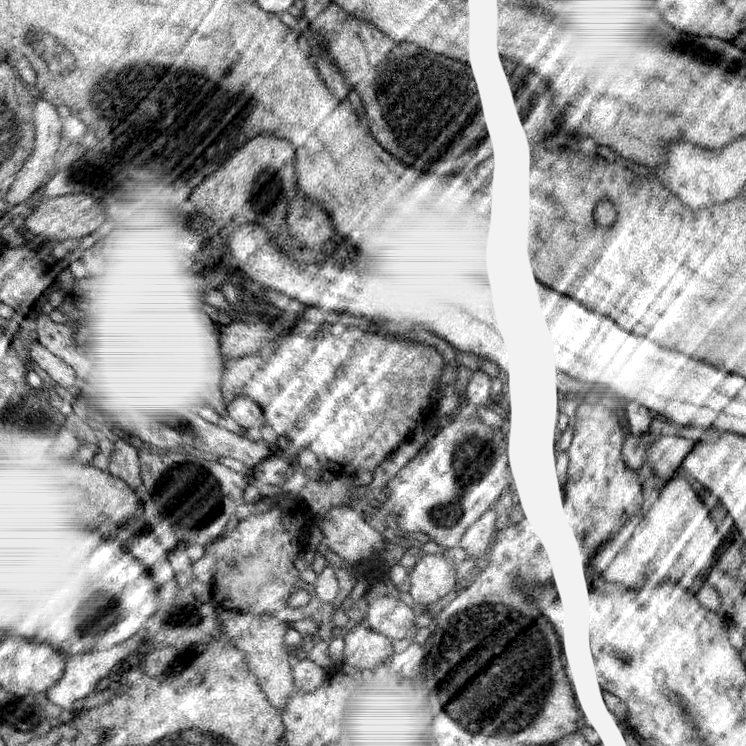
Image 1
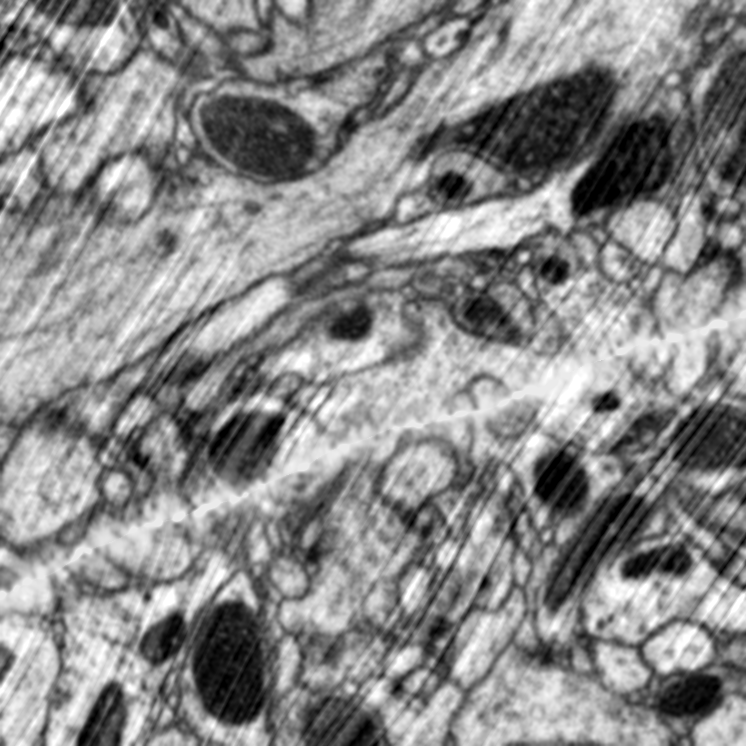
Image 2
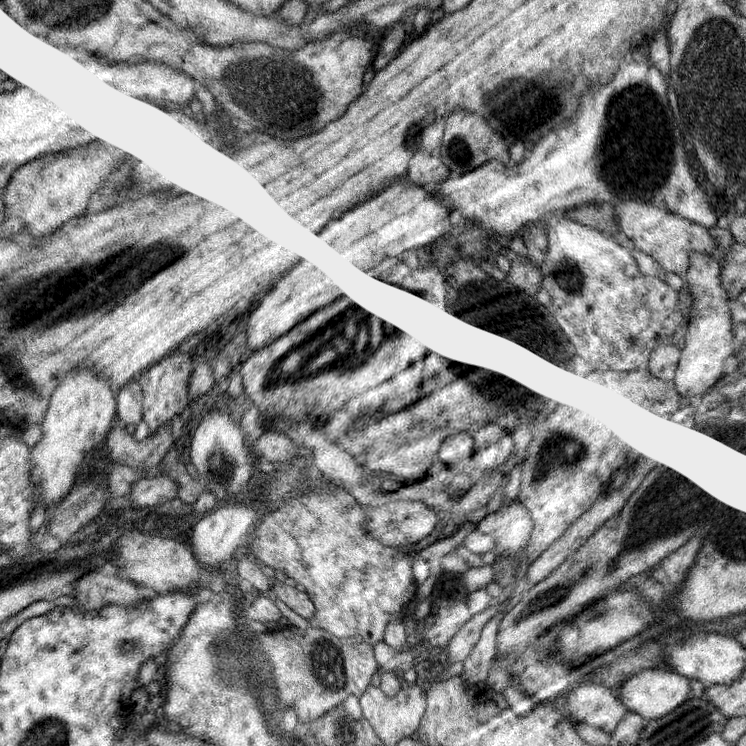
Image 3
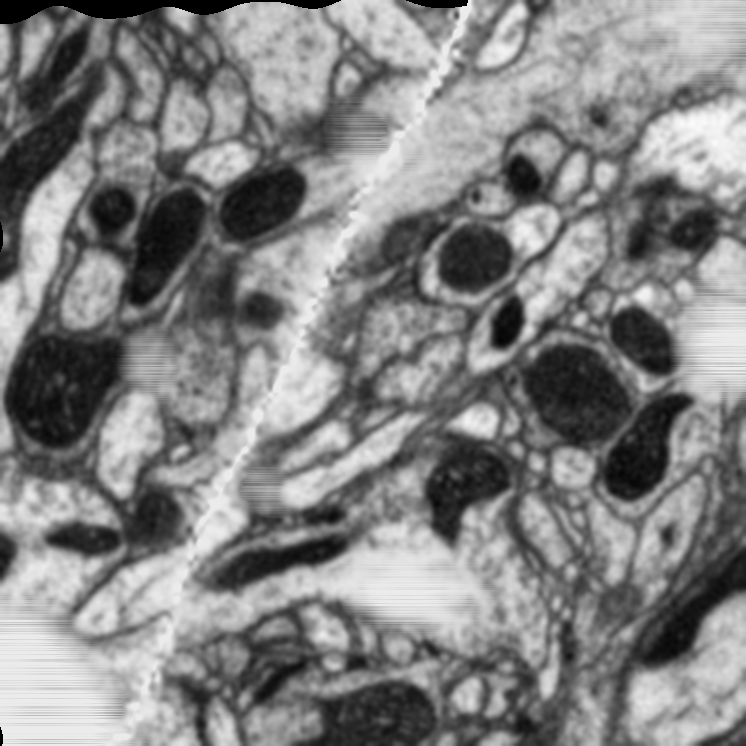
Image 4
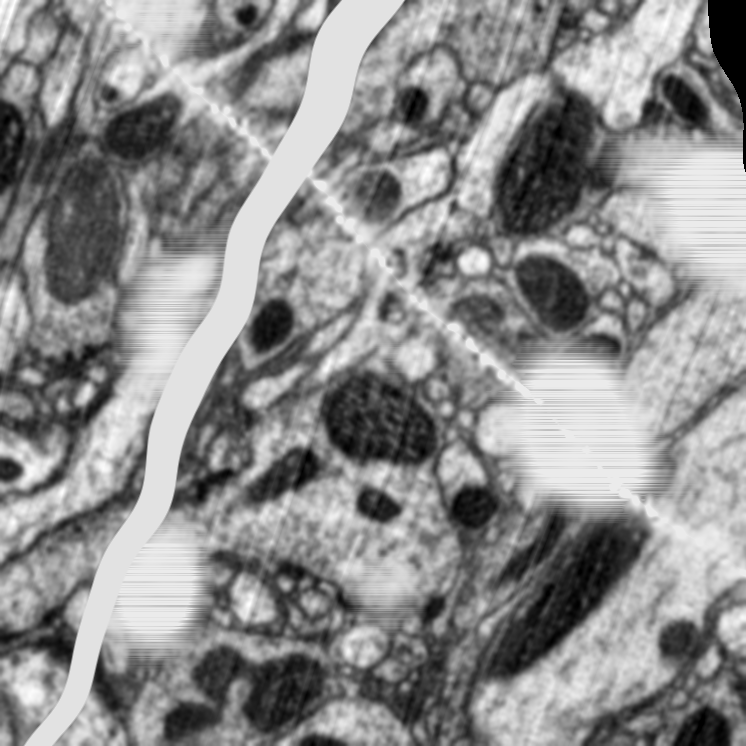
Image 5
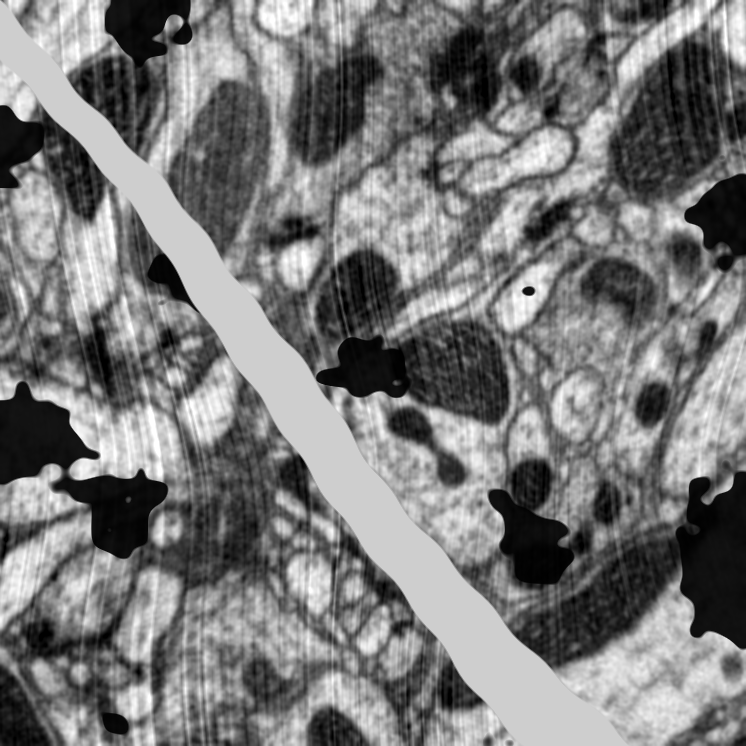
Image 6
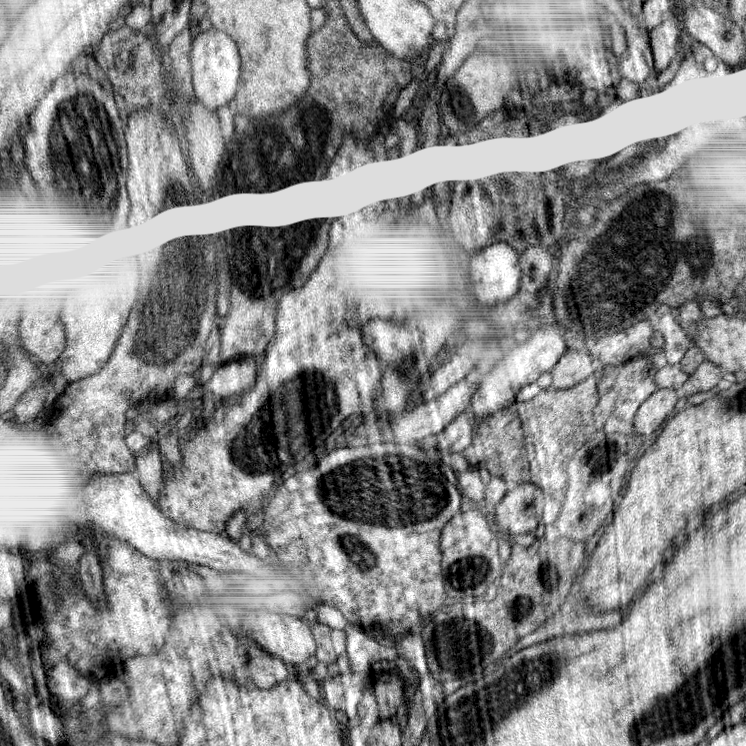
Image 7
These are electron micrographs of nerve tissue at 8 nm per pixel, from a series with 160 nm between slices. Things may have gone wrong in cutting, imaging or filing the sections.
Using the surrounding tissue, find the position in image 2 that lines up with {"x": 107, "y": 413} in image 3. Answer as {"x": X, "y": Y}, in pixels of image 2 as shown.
{"x": 89, "y": 413}

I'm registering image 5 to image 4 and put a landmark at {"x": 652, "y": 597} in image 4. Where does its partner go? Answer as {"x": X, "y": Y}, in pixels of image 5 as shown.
{"x": 563, "y": 553}

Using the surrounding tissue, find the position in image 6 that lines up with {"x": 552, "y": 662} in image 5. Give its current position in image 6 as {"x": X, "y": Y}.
{"x": 604, "y": 662}

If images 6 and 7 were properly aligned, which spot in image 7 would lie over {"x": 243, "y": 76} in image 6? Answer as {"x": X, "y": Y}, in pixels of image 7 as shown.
{"x": 181, "y": 151}

